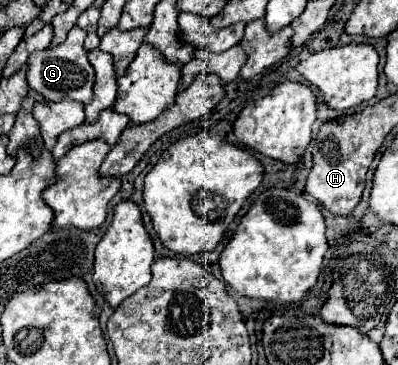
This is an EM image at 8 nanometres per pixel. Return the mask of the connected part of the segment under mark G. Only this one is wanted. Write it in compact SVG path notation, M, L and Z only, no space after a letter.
M74 26L74 28L68 32L68 38L66 38L60 46L56 46L56 48L46 48L46 50L42 50L42 52L38 52L38 54L30 54L30 58L28 58L28 76L26 76L26 80L28 80L28 86L30 86L32 90L36 90L38 94L44 96L44 100L48 100L48 102L60 102L60 100L70 98L70 100L76 100L76 102L80 102L80 104L88 104L88 102L92 100L94 68L90 66L88 54L86 54L84 48L82 48L84 38L86 38L86 32L80 30L78 26Z

